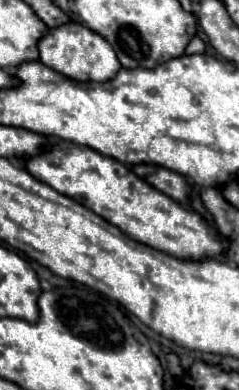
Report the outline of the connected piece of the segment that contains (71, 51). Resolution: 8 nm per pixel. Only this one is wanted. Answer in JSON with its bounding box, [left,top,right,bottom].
[37,22,121,82]

